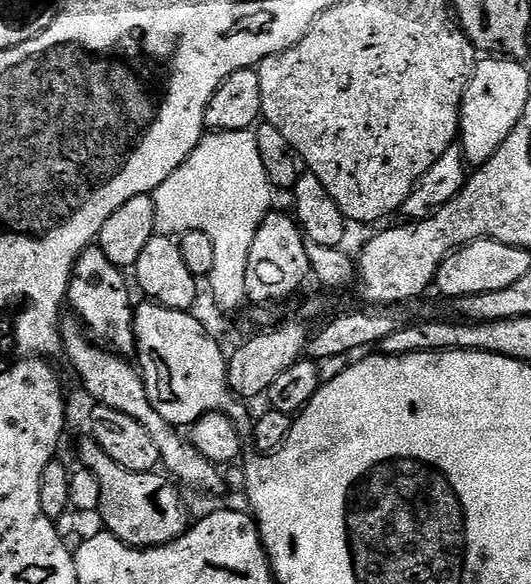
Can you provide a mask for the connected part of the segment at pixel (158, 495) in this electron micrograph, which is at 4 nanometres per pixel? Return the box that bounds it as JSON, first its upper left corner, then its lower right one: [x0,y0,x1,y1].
[78,437,192,547]

